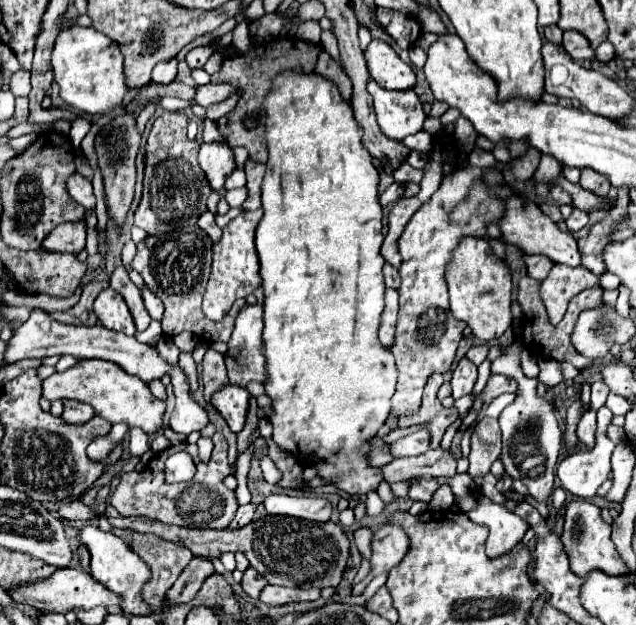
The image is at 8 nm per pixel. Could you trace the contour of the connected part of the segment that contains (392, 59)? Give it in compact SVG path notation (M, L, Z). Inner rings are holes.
M372 41L366 51L368 73L384 89L406 91L416 85L416 75L408 63L404 63L396 51L384 41Z

